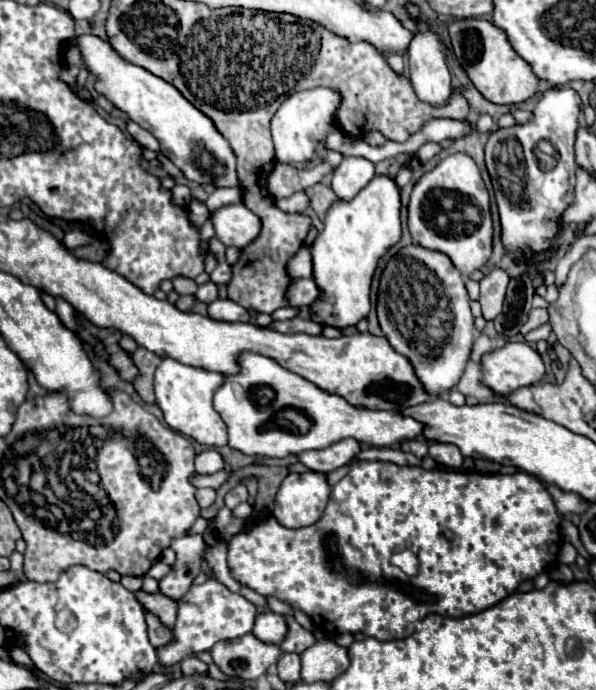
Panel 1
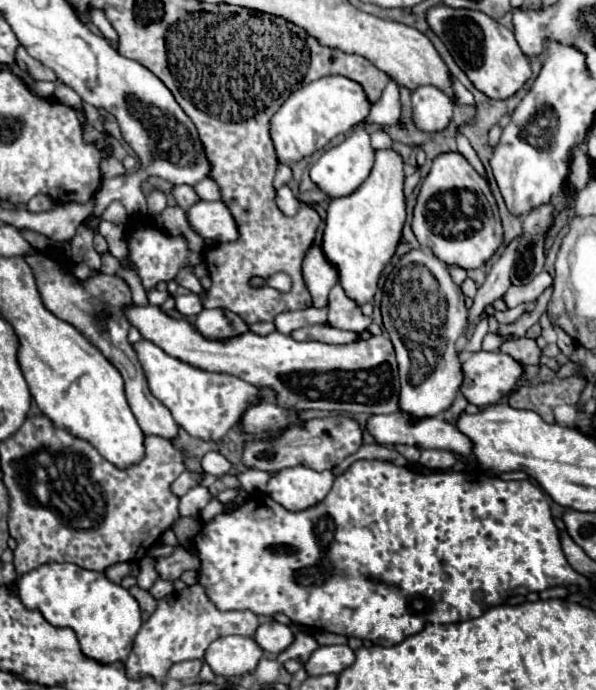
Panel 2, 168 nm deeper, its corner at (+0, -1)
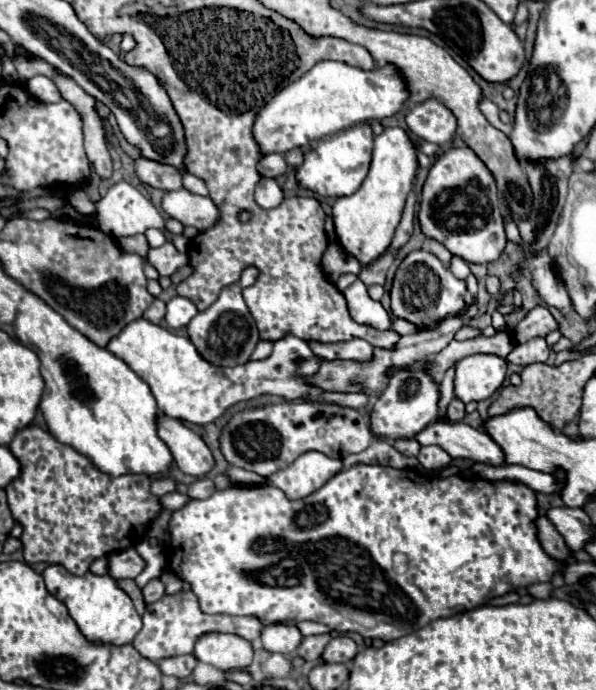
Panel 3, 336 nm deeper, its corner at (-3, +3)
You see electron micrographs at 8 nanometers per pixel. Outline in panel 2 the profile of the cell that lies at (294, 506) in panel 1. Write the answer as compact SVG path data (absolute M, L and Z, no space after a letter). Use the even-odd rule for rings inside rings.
M289 467L275 473L267 483L267 495L289 511L303 511L323 501L333 487L331 471L313 471L309 467Z

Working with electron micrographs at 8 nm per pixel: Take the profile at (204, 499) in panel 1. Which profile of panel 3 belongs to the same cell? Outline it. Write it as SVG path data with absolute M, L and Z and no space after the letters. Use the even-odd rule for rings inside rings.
M174 491L174 493L164 495L160 501L164 503L164 509L178 511L178 509L182 509L182 507L184 507L184 505L190 501L190 497L188 497L186 493L178 493L178 491Z

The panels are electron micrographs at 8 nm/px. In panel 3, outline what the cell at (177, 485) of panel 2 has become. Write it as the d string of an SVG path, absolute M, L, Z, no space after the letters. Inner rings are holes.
M154 477L152 479L152 493L162 497L166 493L176 491L176 481L172 477Z

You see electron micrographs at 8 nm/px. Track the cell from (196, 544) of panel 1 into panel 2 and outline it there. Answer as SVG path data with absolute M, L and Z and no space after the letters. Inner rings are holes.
M157 579L155 585L149 589L149 593L155 597L155 599L163 599L165 595L173 593L173 585L169 581L163 581L163 579Z

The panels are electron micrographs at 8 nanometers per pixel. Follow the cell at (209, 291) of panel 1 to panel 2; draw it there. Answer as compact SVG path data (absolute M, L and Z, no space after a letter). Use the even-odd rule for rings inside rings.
M187 293L187 295L175 297L175 309L185 317L195 317L203 309L203 305L195 293Z

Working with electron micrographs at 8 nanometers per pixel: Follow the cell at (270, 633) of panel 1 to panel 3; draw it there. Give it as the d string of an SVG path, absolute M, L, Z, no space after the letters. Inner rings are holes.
M272 623L262 629L262 645L270 653L294 653L302 635L294 623Z

